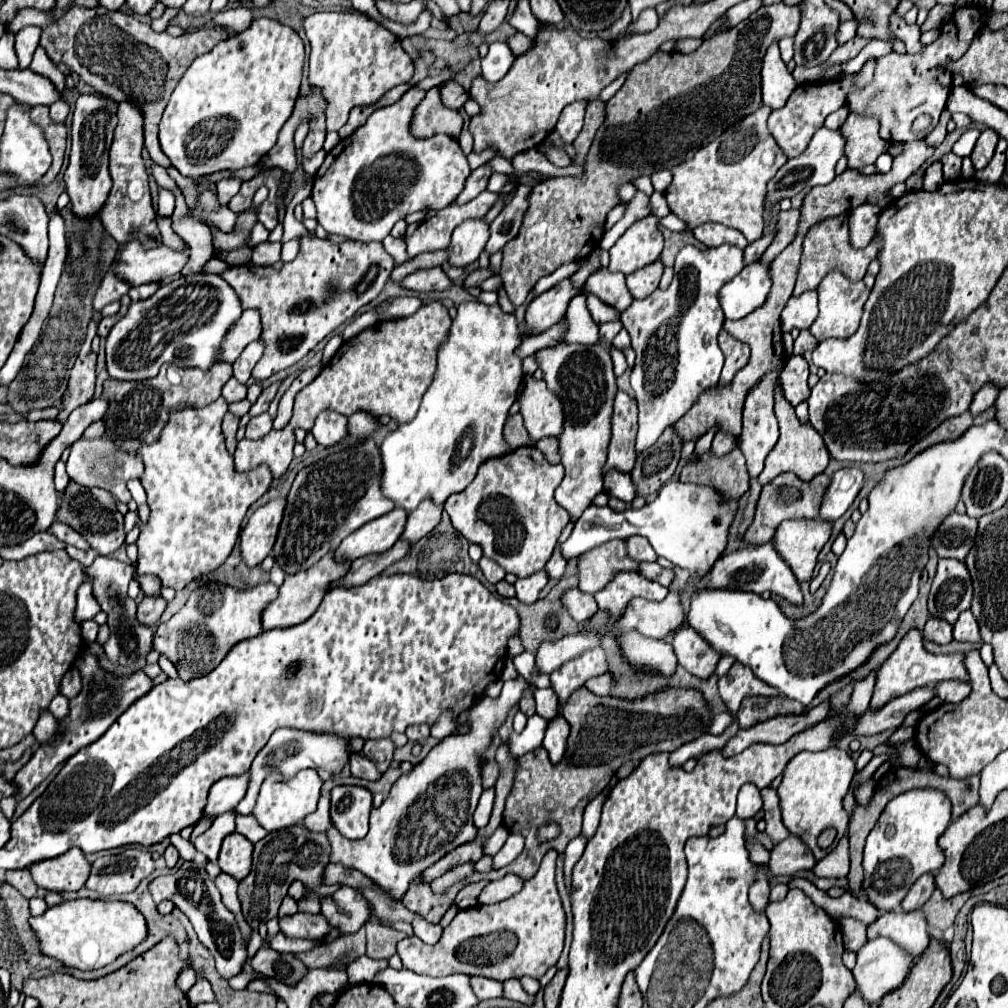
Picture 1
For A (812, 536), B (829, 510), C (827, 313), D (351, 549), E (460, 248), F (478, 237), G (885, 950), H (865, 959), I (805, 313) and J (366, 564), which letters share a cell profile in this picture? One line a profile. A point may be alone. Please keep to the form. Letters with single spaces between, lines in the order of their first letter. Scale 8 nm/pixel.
A
B
C
D
E F
G H
I
J

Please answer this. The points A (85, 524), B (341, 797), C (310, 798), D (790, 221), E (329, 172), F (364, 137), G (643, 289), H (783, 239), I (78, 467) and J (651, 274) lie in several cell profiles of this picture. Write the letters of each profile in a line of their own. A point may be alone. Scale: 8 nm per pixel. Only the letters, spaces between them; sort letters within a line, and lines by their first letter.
A
B
C
D H
E F
G J
I

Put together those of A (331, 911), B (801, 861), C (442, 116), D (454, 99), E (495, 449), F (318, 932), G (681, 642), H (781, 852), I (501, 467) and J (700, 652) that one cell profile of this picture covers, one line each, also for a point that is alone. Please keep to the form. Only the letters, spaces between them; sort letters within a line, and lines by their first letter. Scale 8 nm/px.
A
B H
C
D
E
F
G J
I

